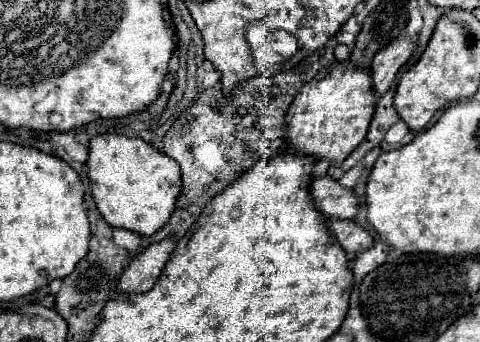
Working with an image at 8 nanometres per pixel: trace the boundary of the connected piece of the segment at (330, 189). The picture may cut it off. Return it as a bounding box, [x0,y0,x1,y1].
[310,175,358,219]

